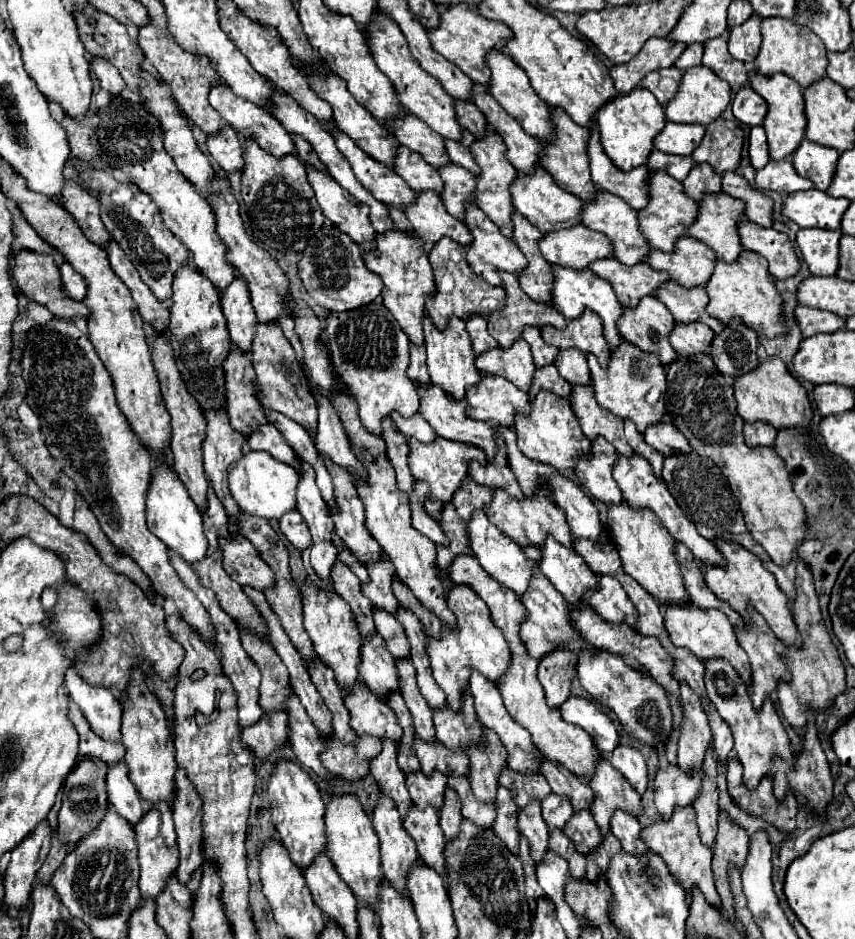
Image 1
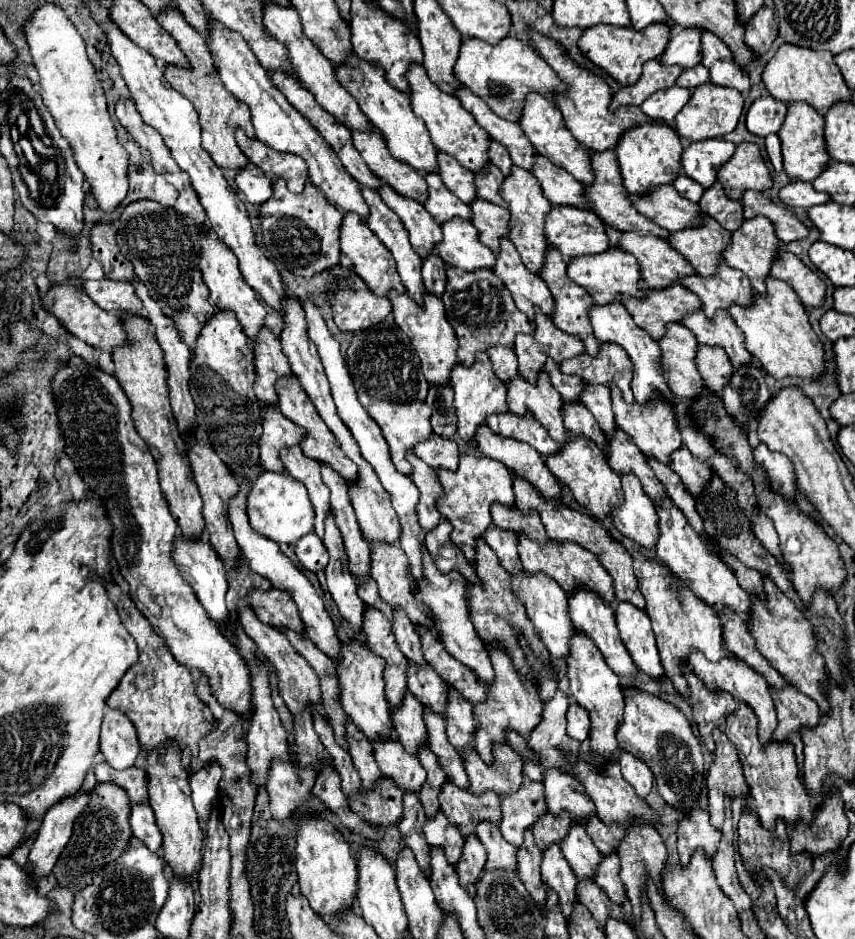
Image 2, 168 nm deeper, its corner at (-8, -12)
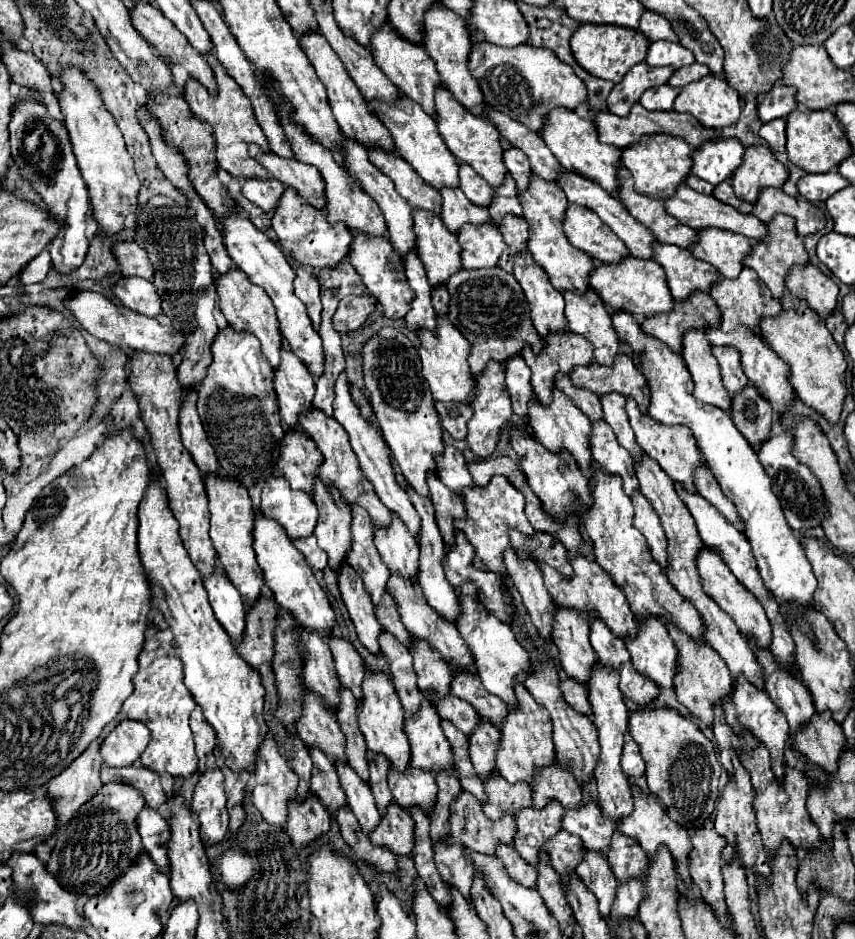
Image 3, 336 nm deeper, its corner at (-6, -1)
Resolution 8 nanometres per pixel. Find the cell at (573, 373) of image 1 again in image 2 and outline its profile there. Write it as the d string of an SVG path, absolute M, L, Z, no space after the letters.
M583 385L583 395L579 395L579 401L591 411L591 415L595 417L595 421L601 425L601 429L605 433L611 433L615 429L609 387L587 387L587 385Z

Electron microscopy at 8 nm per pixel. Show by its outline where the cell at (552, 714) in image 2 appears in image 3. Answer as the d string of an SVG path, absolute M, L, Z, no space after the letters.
M559 764L537 770L531 790L535 808L545 808L549 800L557 800L563 808L577 808L577 804L581 804L583 800L583 790L579 788L571 772L567 768L561 768Z

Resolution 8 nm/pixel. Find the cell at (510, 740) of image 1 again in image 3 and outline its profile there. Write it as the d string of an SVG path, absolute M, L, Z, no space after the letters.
M589 802L581 808L565 810L563 828L577 834L587 850L601 852L601 856L609 854L609 840L615 832L615 824L601 814L601 808L597 804Z

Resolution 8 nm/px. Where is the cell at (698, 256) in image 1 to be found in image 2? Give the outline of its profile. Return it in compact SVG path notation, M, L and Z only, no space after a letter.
M719 263L717 273L711 277L689 275L679 279L679 283L699 295L703 303L703 313L707 317L713 317L717 309L727 309L731 303L739 303L743 307L751 305L753 289L749 285L749 279L745 277L743 285L743 273L729 267L727 263Z

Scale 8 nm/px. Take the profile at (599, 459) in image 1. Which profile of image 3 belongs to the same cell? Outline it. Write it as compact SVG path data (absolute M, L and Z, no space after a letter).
M635 492L631 500L635 506L633 524L647 538L649 550L653 552L653 560L657 560L657 564L661 564L661 568L665 570L667 568L667 540L665 540L665 532L661 528L659 516L657 512L653 512L653 506L649 504L649 500L645 500L645 496L641 496L639 492Z

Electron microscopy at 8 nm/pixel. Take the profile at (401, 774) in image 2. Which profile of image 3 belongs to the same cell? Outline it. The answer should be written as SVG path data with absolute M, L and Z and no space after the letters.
M391 768L389 788L395 796L395 802L405 810L417 806L419 810L429 814L429 808L433 808L433 800L437 800L435 776L425 770L407 768L407 772L397 772Z

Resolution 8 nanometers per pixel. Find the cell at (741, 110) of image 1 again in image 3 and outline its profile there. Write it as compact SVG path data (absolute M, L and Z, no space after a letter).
M775 86L771 92L767 92L759 104L759 118L763 122L775 120L775 118L785 118L789 116L789 112L793 112L797 108L797 100L795 100L797 90L793 90L791 86Z

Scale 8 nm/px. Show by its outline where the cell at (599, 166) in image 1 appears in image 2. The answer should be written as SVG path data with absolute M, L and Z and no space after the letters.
M669 183L655 187L651 195L629 195L629 199L643 217L667 231L681 231L699 225L699 205L681 197Z

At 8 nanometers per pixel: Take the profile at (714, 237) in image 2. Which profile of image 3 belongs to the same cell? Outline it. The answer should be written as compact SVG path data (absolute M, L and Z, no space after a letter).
M705 228L699 232L699 242L691 248L691 254L703 262L713 264L723 278L737 278L745 266L743 260L747 254L751 254L751 250L751 240L741 234Z

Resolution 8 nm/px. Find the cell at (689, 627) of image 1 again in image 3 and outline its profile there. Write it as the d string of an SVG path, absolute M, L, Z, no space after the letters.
M741 676L733 684L731 702L725 702L723 706L725 706L725 710L723 710L725 720L733 728L735 734L739 734L741 730L747 730L749 734L753 734L753 738L757 742L767 746L767 750L771 754L771 768L773 768L777 780L781 782L785 778L785 748L789 746L789 724L785 720L785 714L769 700L769 694L765 690L755 688Z

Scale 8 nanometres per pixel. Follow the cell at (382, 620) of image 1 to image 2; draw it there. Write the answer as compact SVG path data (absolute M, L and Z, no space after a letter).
M407 663L407 687L423 705L429 705L433 711L443 715L447 687L443 685L443 679L435 675L435 669L431 669L429 663L427 667L419 667L419 663Z

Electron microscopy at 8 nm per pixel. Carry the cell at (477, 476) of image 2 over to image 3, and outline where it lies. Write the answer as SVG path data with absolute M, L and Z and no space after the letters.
M493 476L493 480L489 482L489 486L485 490L481 488L471 488L465 490L463 496L465 508L467 508L467 518L465 520L457 520L455 526L467 536L467 540L471 542L471 546L477 552L475 558L475 568L479 570L491 570L495 574L509 574L503 562L503 554L505 550L511 548L509 542L509 528L517 528L519 532L525 532L525 536L533 536L533 526L529 524L529 520L525 518L525 498L523 494L505 478L505 476Z

